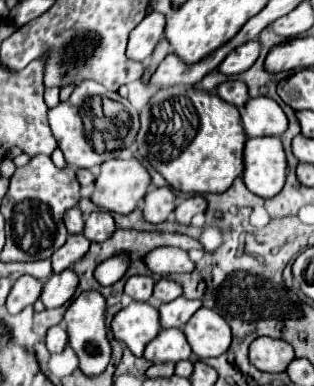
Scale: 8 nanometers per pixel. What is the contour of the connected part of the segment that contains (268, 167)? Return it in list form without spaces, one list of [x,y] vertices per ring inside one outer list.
[[[279,137],[247,139],[243,149],[243,181],[259,197],[275,197],[285,185],[287,161]]]

